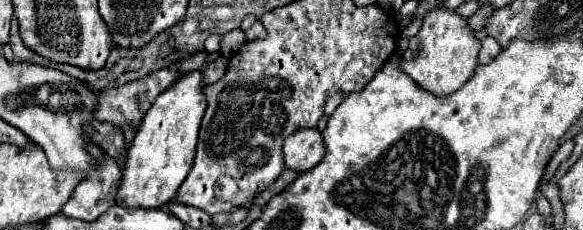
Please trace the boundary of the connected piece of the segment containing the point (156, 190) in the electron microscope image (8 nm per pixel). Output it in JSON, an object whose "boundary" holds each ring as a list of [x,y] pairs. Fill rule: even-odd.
{"boundary":[[[190,71],[174,81],[168,91],[162,91],[148,113],[128,149],[122,183],[118,189],[118,203],[126,207],[162,207],[176,197],[178,187],[186,179],[194,153],[202,115],[206,111],[204,73]]]}

